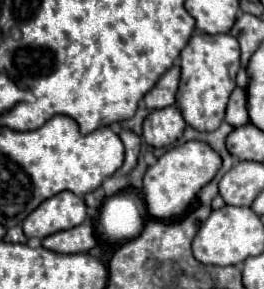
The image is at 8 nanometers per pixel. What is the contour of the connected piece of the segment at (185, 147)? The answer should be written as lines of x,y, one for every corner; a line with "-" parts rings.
187,141
163,153
157,159
157,163
147,169
143,177
143,195
149,215
157,219
173,219
181,215
189,207
197,191
215,177
219,167
221,167
219,155
211,147
207,147
207,143
201,141

